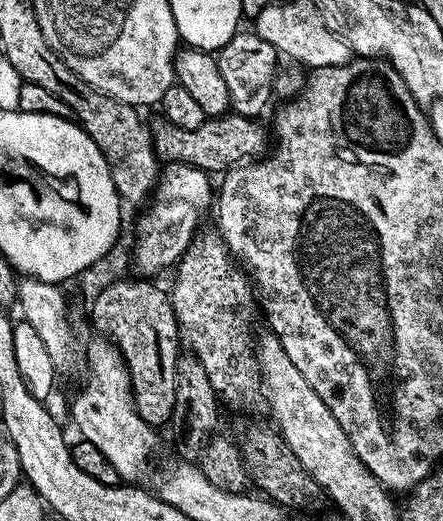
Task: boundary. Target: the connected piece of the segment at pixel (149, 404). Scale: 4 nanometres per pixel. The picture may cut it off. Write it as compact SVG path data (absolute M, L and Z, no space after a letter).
M138 279L142 281L114 281L106 285L94 297L90 305L90 317L94 320L95 334L101 335L105 340L111 341L124 360L126 370L130 373L130 387L134 390L134 408L149 425L155 427L165 426L172 415L172 403L176 403L176 359L180 352L180 330L174 308L170 302L167 290L157 289L153 280Z

